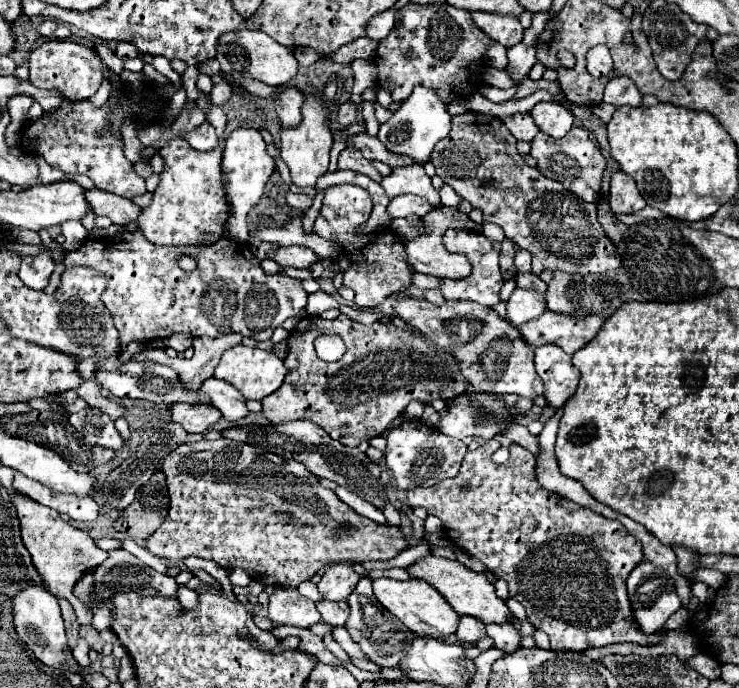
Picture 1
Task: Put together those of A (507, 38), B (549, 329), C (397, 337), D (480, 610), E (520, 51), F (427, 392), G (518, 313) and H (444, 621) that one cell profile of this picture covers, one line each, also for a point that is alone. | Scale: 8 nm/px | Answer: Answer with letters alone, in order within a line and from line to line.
A
B
C F
D
E
G
H

